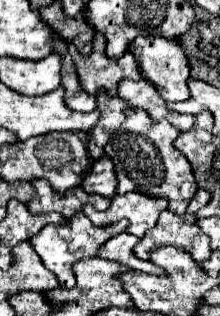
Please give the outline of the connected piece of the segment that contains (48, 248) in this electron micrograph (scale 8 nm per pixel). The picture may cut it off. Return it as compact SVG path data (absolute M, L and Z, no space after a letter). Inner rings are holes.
M81 211L69 219L65 225L45 225L37 235L33 235L33 239L29 239L29 243L33 245L33 249L37 251L37 255L41 257L43 265L55 273L57 281L61 287L73 287L75 279L73 279L73 263L77 263L77 259L85 259L85 257L95 257L97 255L97 247L101 247L101 243L105 243L107 239L111 239L113 235L119 235L121 231L125 231L127 223L125 219L113 223L113 225L105 225L105 227L95 227Z

